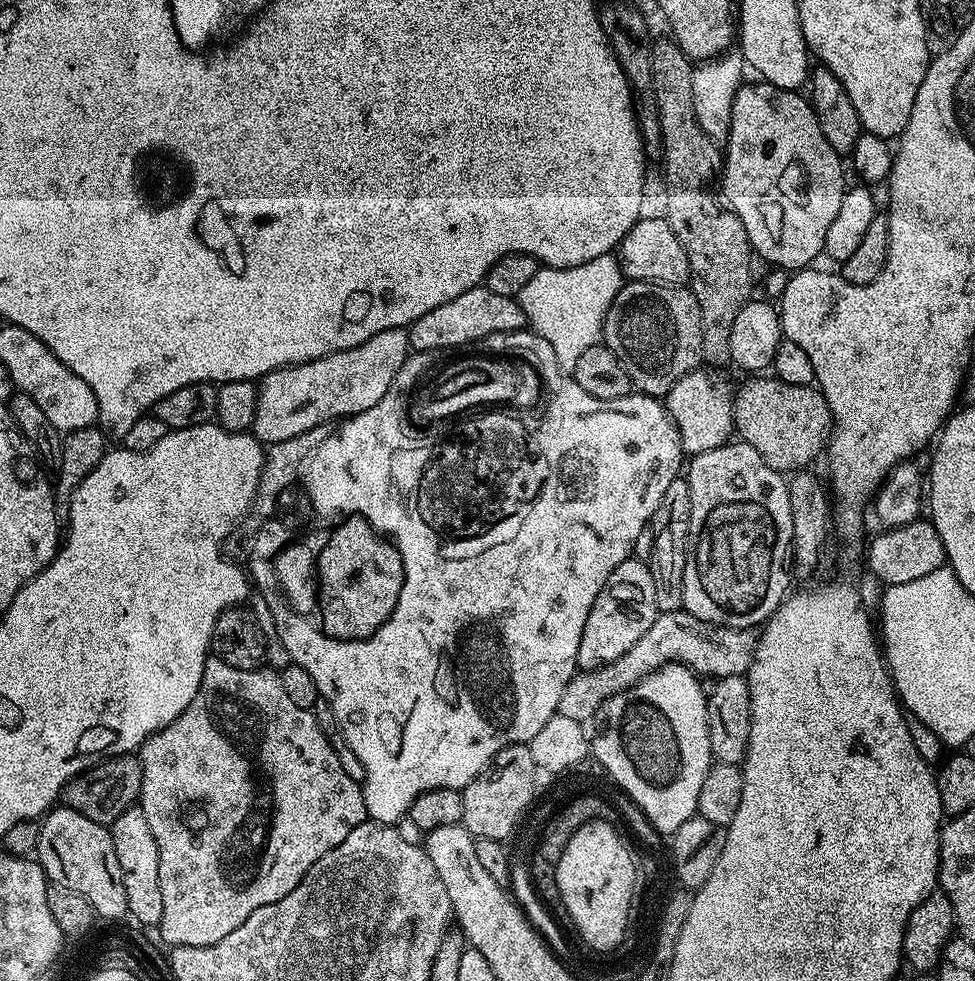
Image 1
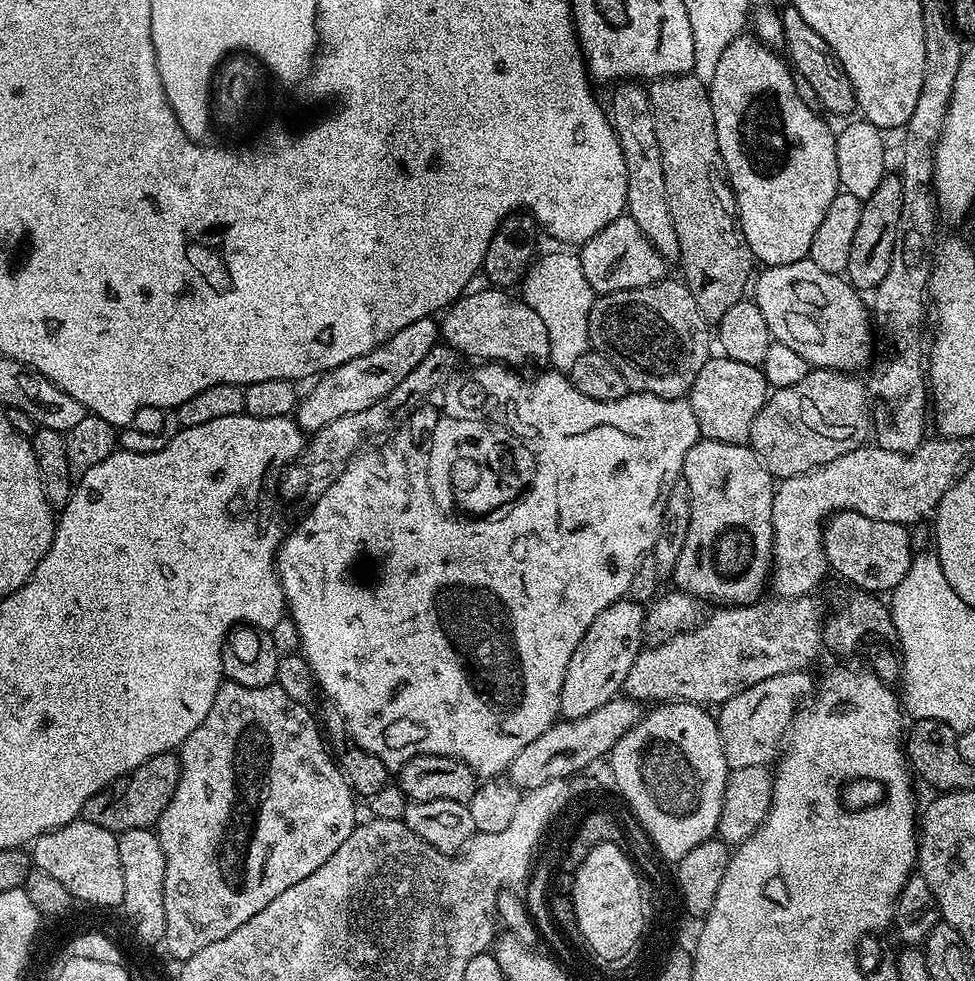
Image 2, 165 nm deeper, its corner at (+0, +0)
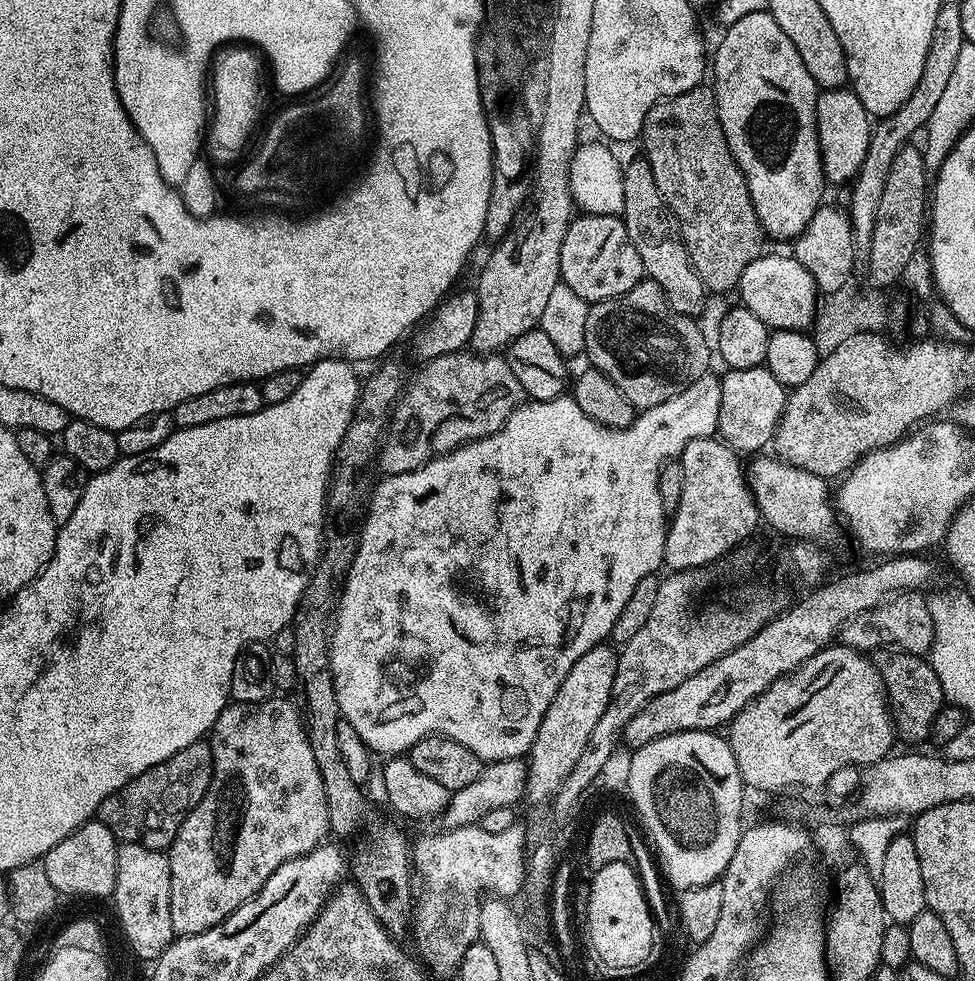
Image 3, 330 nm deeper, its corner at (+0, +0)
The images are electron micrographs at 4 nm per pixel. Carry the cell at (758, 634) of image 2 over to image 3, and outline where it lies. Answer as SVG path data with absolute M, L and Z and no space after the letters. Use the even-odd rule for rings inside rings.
M916 590L889 595L887 599L868 612L847 620L838 633L838 640L847 648L854 648L865 654L873 650L895 650L909 652L915 656L931 653L934 642L934 624L930 618L928 601Z

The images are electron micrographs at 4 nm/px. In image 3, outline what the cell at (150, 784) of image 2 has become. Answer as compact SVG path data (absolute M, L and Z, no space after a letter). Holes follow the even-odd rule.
M196 740L190 746L186 746L186 750L178 750L178 754L166 758L166 762L158 762L158 766L138 774L130 782L126 782L126 786L110 794L110 798L100 803L98 819L116 835L117 841L167 850L184 819L194 810L194 806L198 806L198 802L202 802L211 781L212 745L204 740Z

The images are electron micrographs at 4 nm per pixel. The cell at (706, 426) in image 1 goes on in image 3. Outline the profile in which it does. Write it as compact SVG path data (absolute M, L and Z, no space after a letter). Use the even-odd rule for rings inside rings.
M767 366L738 370L733 368L720 376L722 400L718 410L718 436L737 454L760 454L773 443L776 427L784 413L786 389L770 374Z

